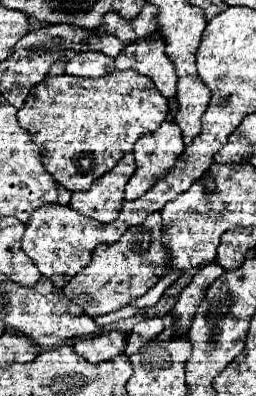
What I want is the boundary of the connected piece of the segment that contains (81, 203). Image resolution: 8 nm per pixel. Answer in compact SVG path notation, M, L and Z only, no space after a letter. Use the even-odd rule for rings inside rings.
M130 151L112 171L102 175L102 179L96 179L90 191L72 193L70 207L80 215L92 217L100 223L114 221L122 207L120 203L124 201L124 185L132 177L134 169L136 169L136 163Z

